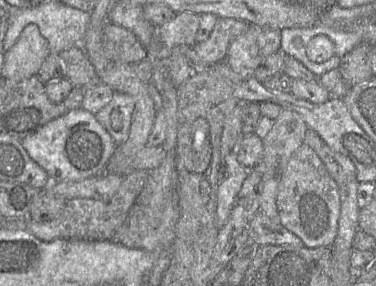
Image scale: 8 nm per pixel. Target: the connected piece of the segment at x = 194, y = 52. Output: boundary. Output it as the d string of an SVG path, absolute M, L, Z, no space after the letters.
M218 18L209 38L188 48L188 60L195 67L208 67L224 61L230 43L249 25L235 18Z

